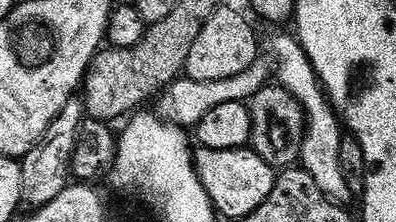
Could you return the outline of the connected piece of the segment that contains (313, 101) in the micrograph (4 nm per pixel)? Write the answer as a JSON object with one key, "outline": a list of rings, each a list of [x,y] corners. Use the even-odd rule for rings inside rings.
{"outline":[[[281,31],[273,41],[273,57],[275,62],[275,81],[291,95],[303,107],[305,112],[305,138],[301,148],[300,168],[306,169],[319,183],[319,191],[327,195],[332,201],[338,203],[349,203],[354,200],[355,194],[347,187],[347,179],[343,179],[343,167],[339,163],[339,147],[343,136],[343,122],[329,102],[325,89],[317,80],[317,73],[313,69],[311,59],[305,54],[305,48],[297,40],[292,32]],[[277,60],[277,65],[276,61]]]}

